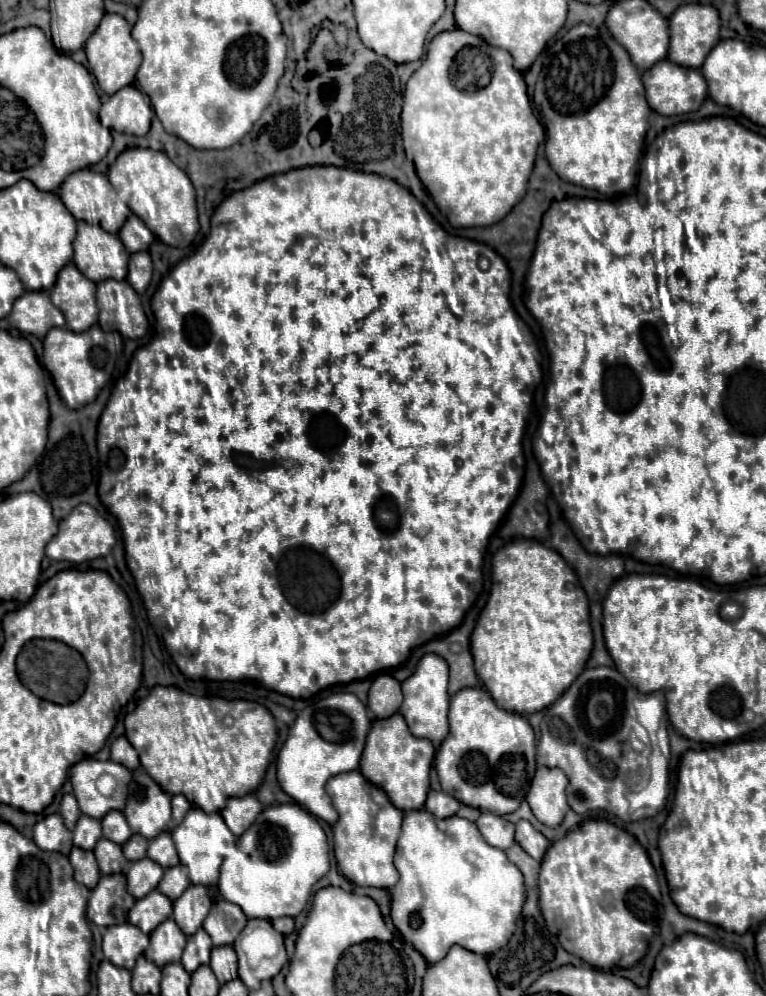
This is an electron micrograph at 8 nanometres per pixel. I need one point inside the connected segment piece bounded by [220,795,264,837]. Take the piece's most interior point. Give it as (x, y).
(240, 812)

